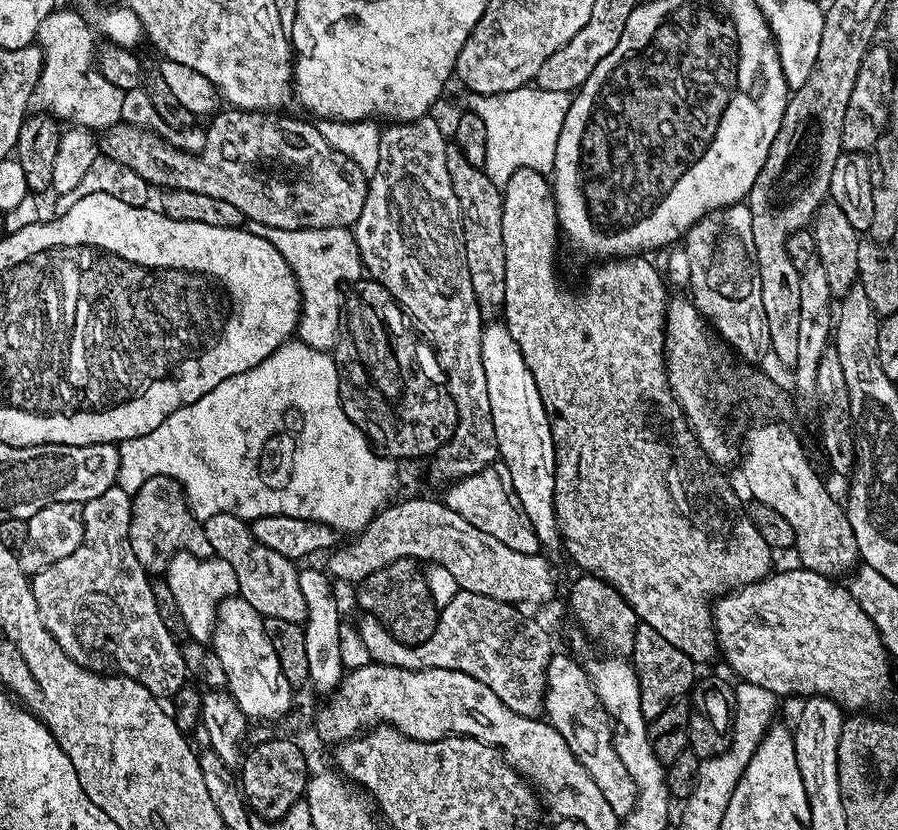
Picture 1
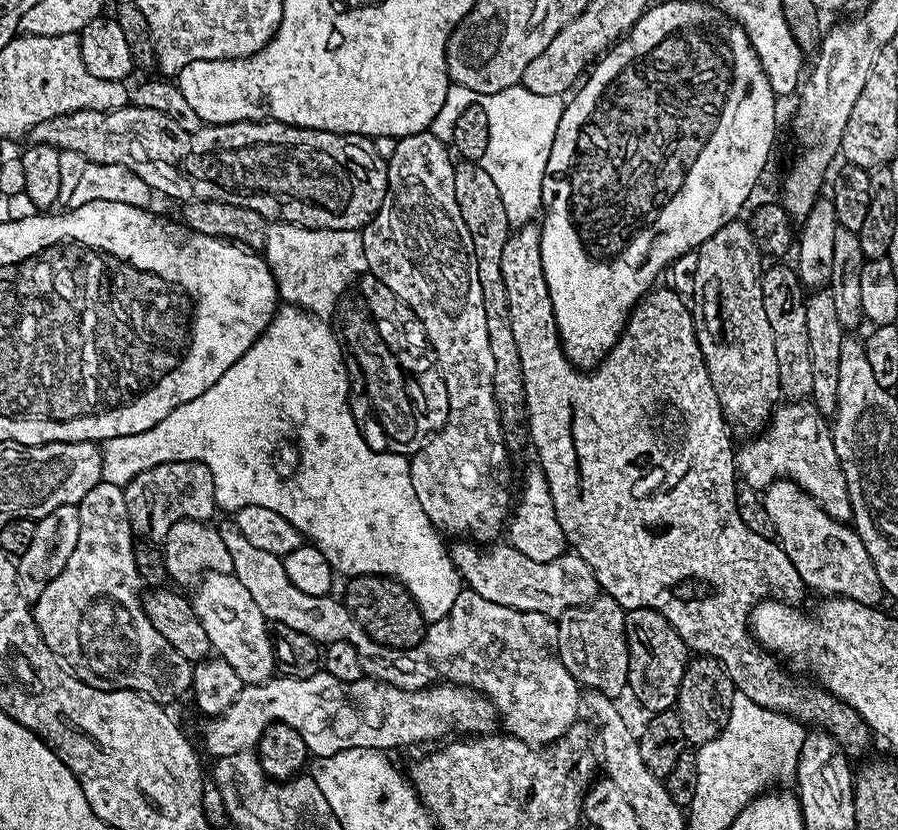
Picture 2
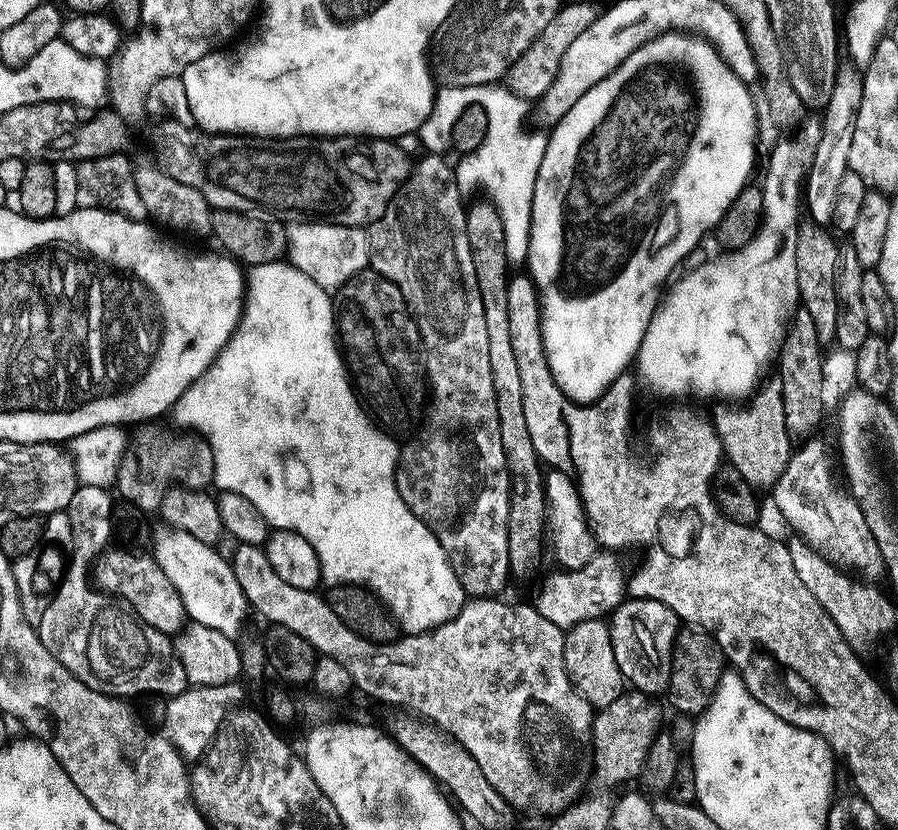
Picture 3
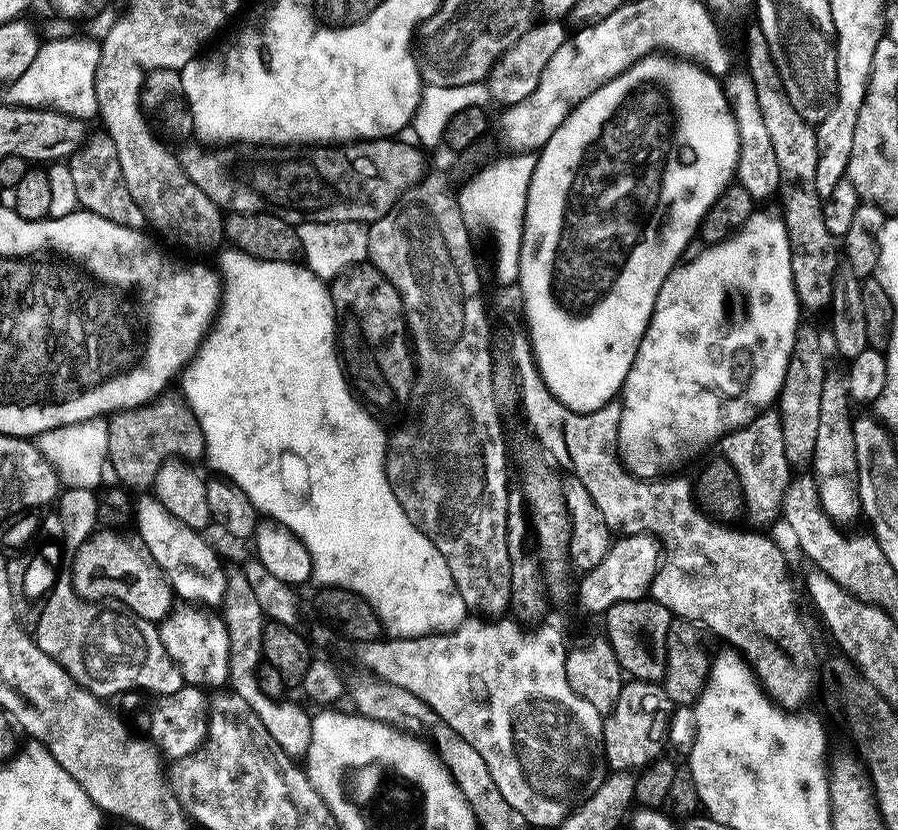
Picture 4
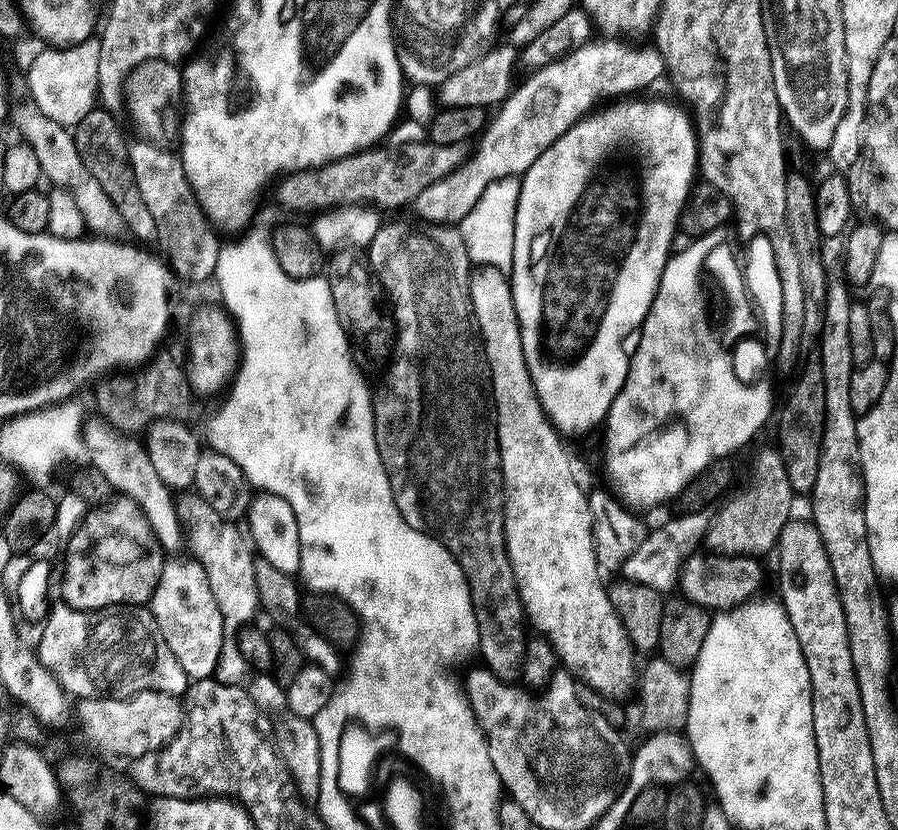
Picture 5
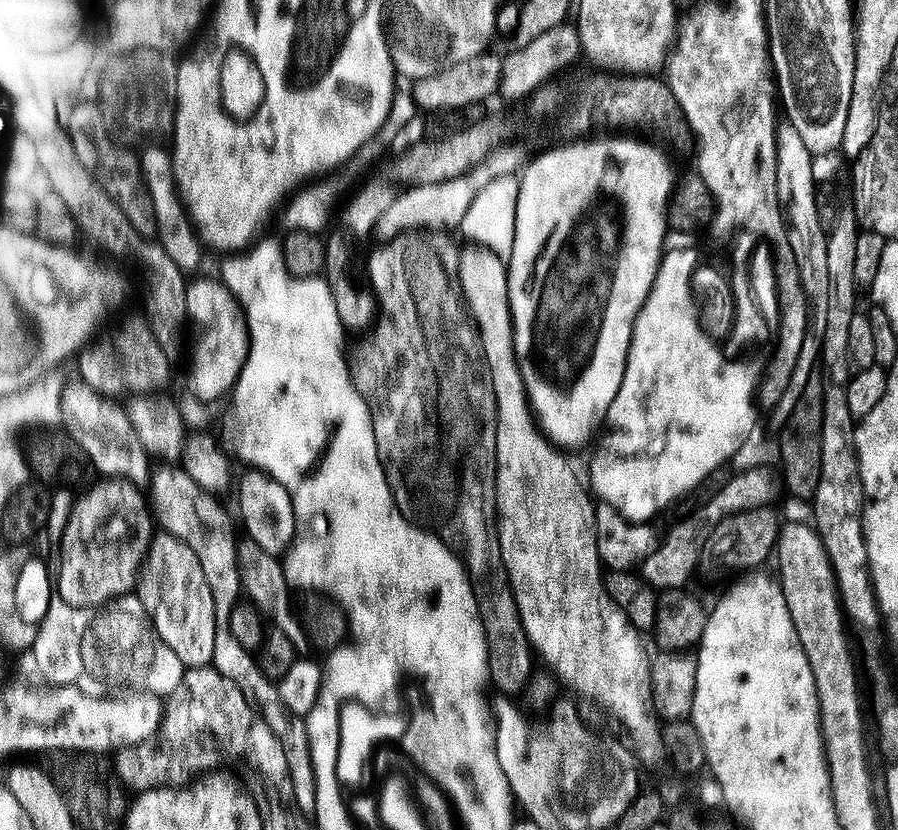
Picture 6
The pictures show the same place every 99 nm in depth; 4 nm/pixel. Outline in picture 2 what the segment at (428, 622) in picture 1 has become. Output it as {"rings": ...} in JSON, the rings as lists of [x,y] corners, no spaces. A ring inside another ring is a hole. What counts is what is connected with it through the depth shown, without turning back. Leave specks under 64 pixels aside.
{"rings":[[[354,576],[345,584],[348,585],[344,588],[342,603],[372,640],[390,648],[413,648],[422,643],[426,631],[424,615],[397,580],[388,576]]]}

